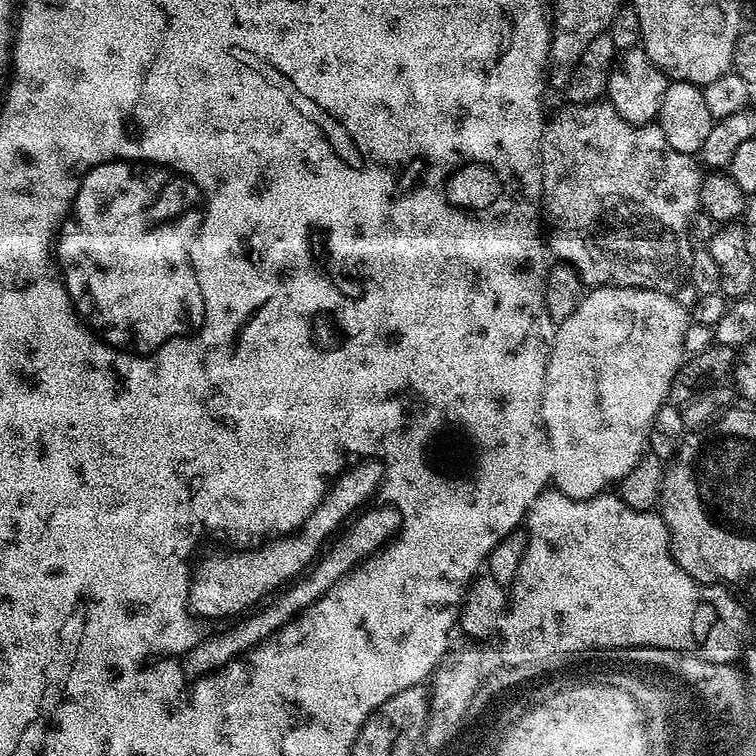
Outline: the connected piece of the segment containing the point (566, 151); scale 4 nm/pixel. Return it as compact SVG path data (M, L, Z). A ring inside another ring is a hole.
M607 102L594 104L565 103L557 108L556 118L544 137L544 145L540 147L540 169L542 170L542 212L546 217L546 224L552 229L546 232L546 248L555 259L562 264L568 264L580 275L580 281L592 288L645 288L658 290L669 294L679 293L681 285L688 279L692 249L694 241L688 231L692 228L692 219L700 207L700 181L702 168L693 157L682 154L666 142L666 134L662 134L659 123L631 124L614 110L614 106Z

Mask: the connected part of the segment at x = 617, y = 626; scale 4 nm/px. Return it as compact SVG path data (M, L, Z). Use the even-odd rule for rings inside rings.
M545 490L532 504L526 517L526 531L528 533L528 546L526 554L522 556L522 566L518 566L518 574L512 585L516 587L515 604L512 606L511 615L506 623L506 643L503 644L503 657L507 657L512 663L524 663L525 660L540 660L540 656L553 657L553 652L564 652L564 648L583 648L592 644L660 644L677 648L696 648L705 651L705 656L712 660L728 660L735 656L737 649L747 638L747 624L744 612L741 612L737 604L732 604L728 596L719 589L710 587L709 584L700 584L682 566L676 564L672 556L672 542L668 535L668 527L663 515L655 511L639 512L626 502L620 500L619 495L605 494L595 496L589 500L575 500L566 494L555 490Z

